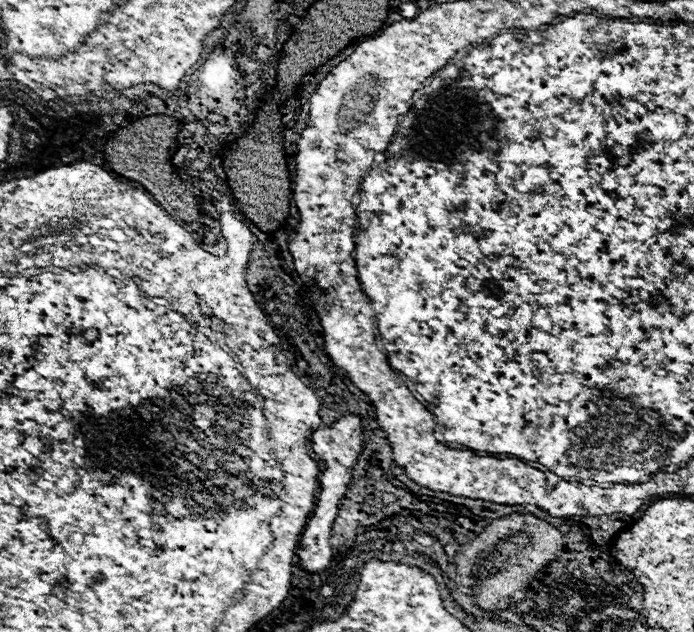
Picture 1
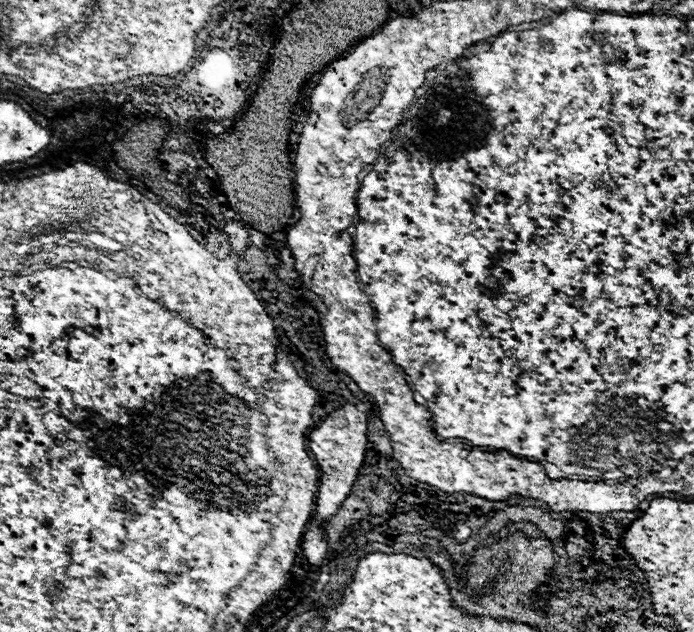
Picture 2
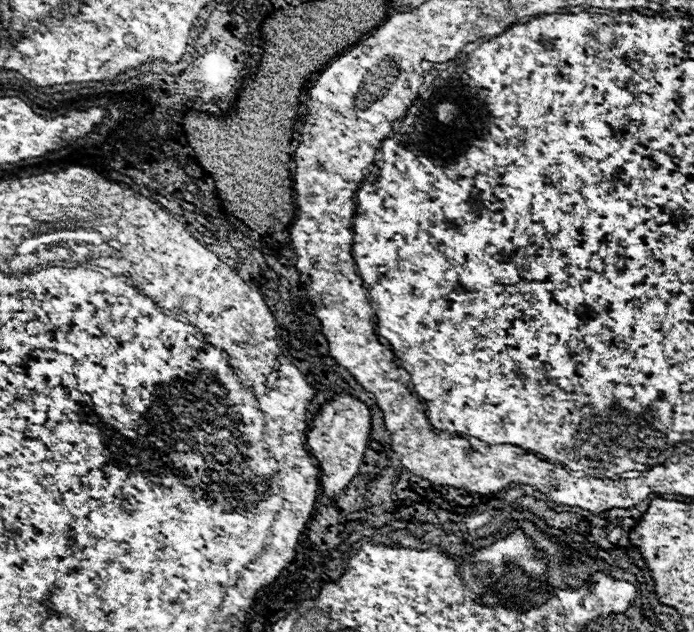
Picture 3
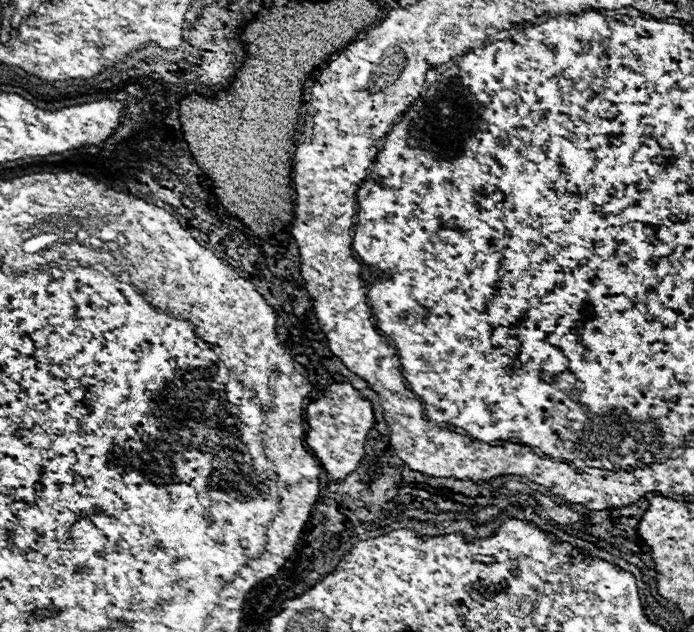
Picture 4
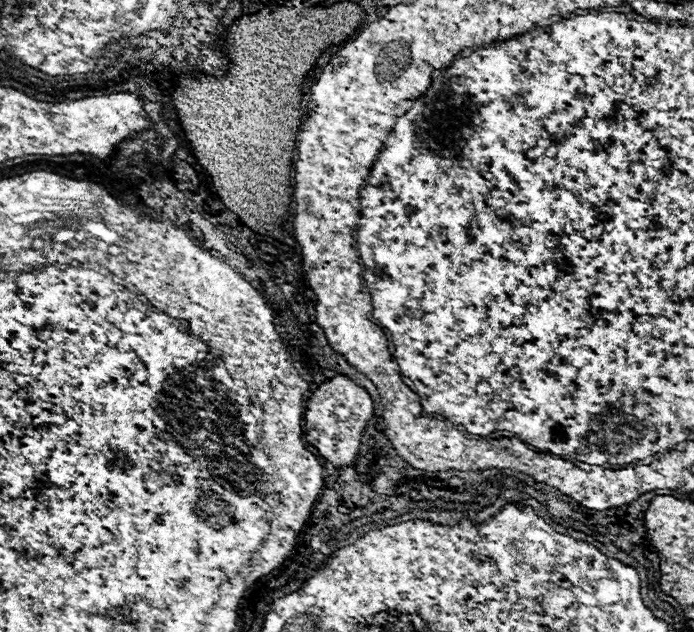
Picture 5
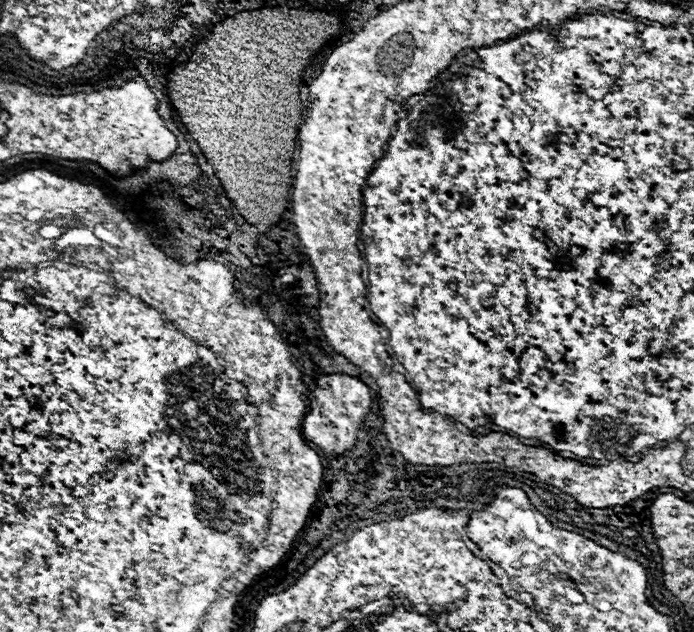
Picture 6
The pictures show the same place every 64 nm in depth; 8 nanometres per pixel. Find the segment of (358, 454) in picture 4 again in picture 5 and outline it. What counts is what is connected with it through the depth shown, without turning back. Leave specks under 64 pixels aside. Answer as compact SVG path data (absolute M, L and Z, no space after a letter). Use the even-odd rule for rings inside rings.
M336 376L328 382L324 382L310 398L304 414L306 422L306 434L304 440L312 444L324 460L328 460L334 468L350 466L356 462L362 434L368 426L368 420L372 418L372 398L368 392L360 386L356 386L346 376Z

